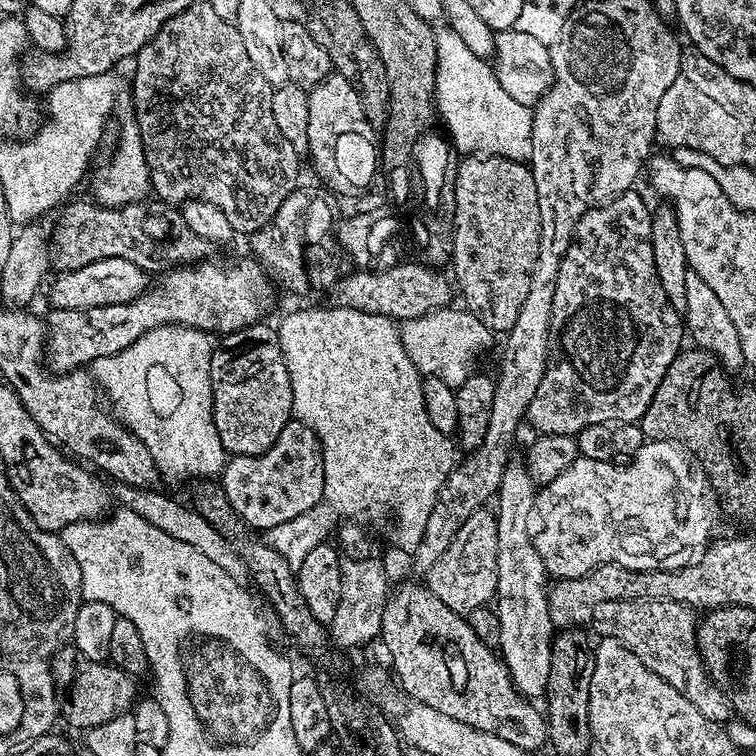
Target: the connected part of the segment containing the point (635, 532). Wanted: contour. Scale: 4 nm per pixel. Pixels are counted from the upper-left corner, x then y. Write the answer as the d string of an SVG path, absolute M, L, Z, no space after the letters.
M648 440L638 450L638 454L627 463L598 462L594 458L577 455L574 463L566 466L566 470L562 470L562 474L558 474L558 478L554 478L549 484L545 484L539 489L534 512L537 517L540 515L540 533L535 533L534 536L536 549L549 577L561 580L573 580L579 576L584 576L587 572L593 572L603 564L617 564L623 568L638 570L639 572L651 572L659 569L663 565L660 563L667 556L672 556L675 552L682 551L683 548L703 549L709 543L710 537L708 535L716 528L716 519L721 519L722 516L720 501L716 498L716 492L712 489L711 482L707 480L703 471L694 467L689 453L681 445L672 443L671 440Z

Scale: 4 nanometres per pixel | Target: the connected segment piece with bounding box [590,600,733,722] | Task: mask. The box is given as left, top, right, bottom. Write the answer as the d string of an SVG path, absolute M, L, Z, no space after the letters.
M673 600L602 602L594 610L590 624L600 631L601 637L609 636L629 648L642 662L642 666L654 670L658 678L666 678L666 682L690 698L690 702L694 702L694 706L698 706L706 718L724 722L727 716L733 715L725 689L712 683L704 660L696 649L698 616L688 605Z

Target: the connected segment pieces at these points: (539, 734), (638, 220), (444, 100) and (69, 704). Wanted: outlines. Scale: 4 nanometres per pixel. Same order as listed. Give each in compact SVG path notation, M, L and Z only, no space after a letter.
M404 584L389 595L379 639L384 640L384 648L392 659L391 671L406 695L434 706L434 710L449 718L466 722L466 726L474 726L474 730L498 734L498 738L514 742L514 746L529 754L536 754L543 744L549 743L545 713L516 690L504 661L470 630L467 619L450 610L427 587Z
M629 190L608 201L607 204L591 208L586 214L582 214L582 218L576 223L576 228L572 232L572 241L562 258L556 281L552 284L554 298L552 299L550 348L555 359L549 363L548 369L544 372L542 382L538 386L538 394L534 394L526 417L527 423L529 425L532 423L537 428L535 430L537 433L545 436L575 437L586 426L594 426L598 422L620 420L623 416L632 416L639 422L646 414L670 362L674 362L674 358L682 350L682 345L686 340L685 321L682 319L682 314L674 310L666 290L662 290L662 282L658 282L658 270L654 270L654 246L650 246L651 221L652 212L644 205L643 198L636 193L636 190Z
M439 27L435 33L437 70L435 78L435 101L437 115L446 124L445 131L452 146L461 155L487 155L527 161L532 155L533 120L531 107L511 98L500 88L495 75L485 61L467 50L466 42L452 28Z
M65 646L52 659L52 677L56 683L56 697L60 703L60 716L72 728L87 730L102 726L110 718L127 713L136 696L137 681L125 671L105 662L99 664L74 646Z

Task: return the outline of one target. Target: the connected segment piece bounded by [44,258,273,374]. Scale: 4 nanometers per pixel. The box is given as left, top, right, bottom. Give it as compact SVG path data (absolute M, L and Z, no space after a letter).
M247 259L229 268L213 262L173 268L159 277L157 288L149 287L144 295L125 304L94 306L88 311L53 307L46 316L47 367L57 374L87 369L97 360L126 350L142 334L167 324L209 334L227 334L261 323L260 315L273 285L259 263Z

